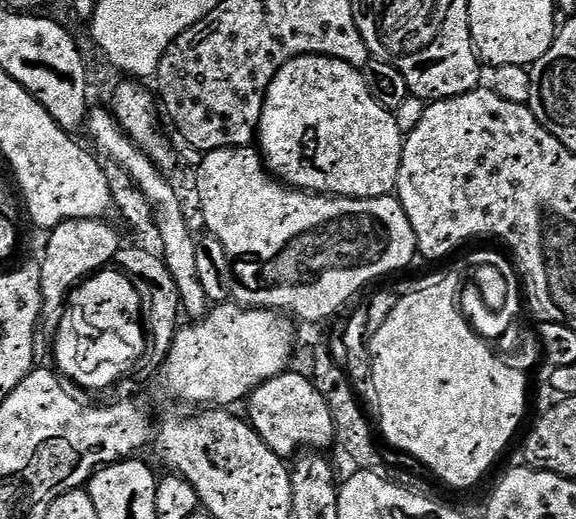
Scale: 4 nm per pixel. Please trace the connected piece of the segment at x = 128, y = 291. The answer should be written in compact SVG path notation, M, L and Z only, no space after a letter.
M107 267L70 294L56 342L56 369L67 382L75 381L82 389L110 389L147 352L142 296L125 272Z

